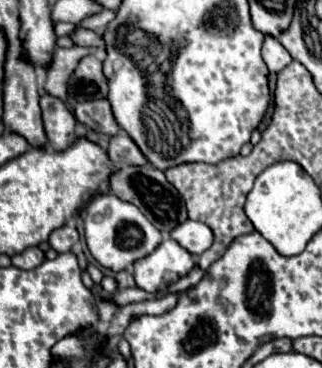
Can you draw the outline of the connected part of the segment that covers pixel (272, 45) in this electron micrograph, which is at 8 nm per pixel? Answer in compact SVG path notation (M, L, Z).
M271 35L265 37L261 53L263 53L263 59L265 59L271 73L279 73L283 67L287 67L293 61L293 57L287 53L287 49Z

